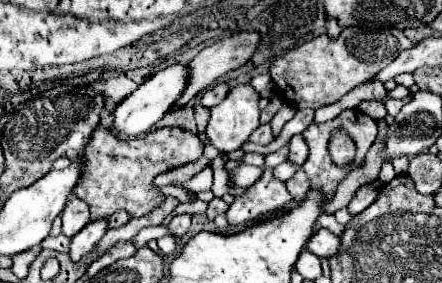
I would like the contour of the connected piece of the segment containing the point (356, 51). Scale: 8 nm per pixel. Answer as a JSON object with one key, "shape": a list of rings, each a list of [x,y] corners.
{"shape":[[[346,27],[338,39],[330,39],[326,33],[314,37],[312,41],[302,43],[300,47],[288,51],[286,55],[270,63],[270,77],[278,87],[278,95],[296,105],[296,109],[318,109],[330,103],[336,103],[354,87],[376,77],[380,69],[392,63],[400,51],[410,49],[414,43],[394,29],[364,29],[364,27]]]}

